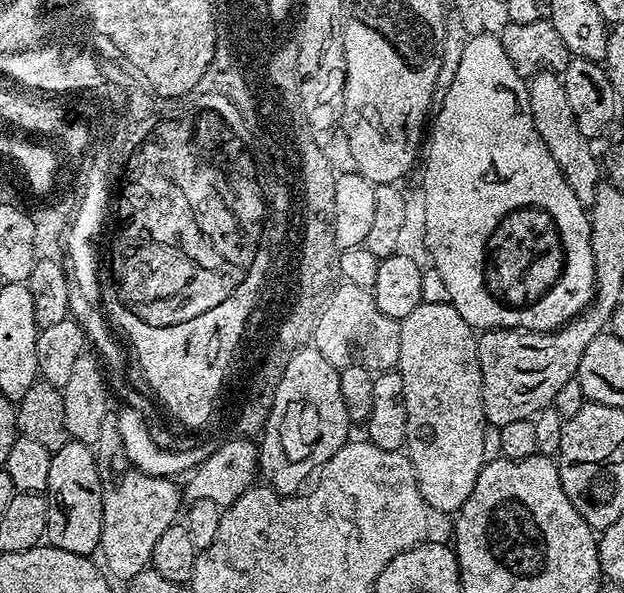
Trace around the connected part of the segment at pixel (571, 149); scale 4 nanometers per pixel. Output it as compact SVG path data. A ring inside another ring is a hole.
M543 68L527 82L530 95L530 111L534 119L534 127L538 135L542 135L542 143L554 155L554 163L562 171L566 183L570 183L570 191L578 195L585 207L591 206L596 186L602 181L602 165L599 160L592 158L593 142L578 127L574 119L574 107L570 107L570 99L566 99L564 83L559 72Z

